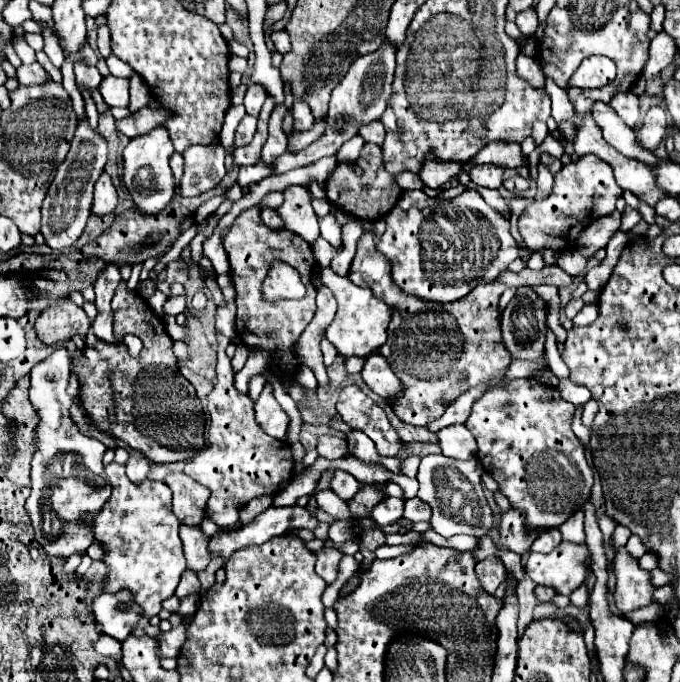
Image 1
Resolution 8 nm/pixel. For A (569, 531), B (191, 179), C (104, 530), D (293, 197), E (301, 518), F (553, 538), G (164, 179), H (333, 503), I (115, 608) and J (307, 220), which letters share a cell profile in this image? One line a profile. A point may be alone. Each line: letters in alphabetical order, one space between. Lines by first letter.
A
B
C
D J
E
F
G
H
I

